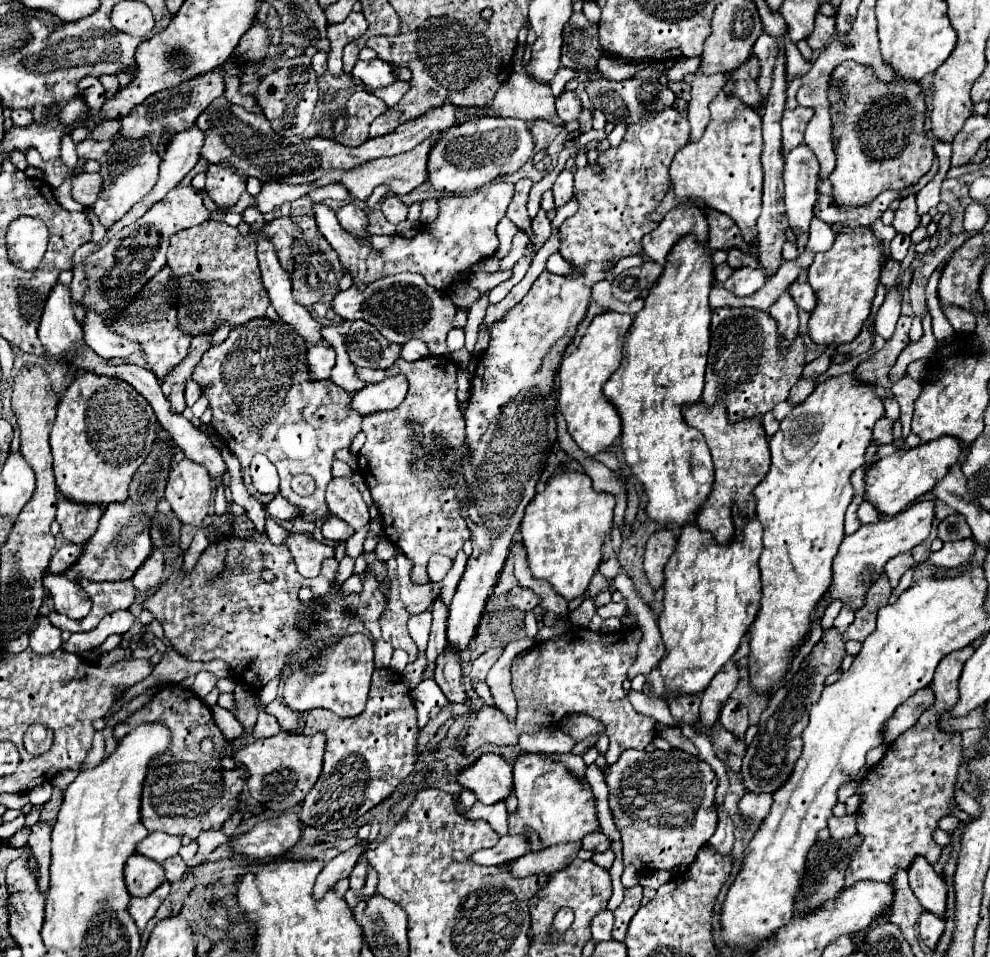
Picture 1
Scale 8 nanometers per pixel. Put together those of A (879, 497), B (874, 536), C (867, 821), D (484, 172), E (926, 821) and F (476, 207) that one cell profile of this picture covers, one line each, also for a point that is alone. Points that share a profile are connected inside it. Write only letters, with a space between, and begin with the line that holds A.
A
B
C E
D
F

